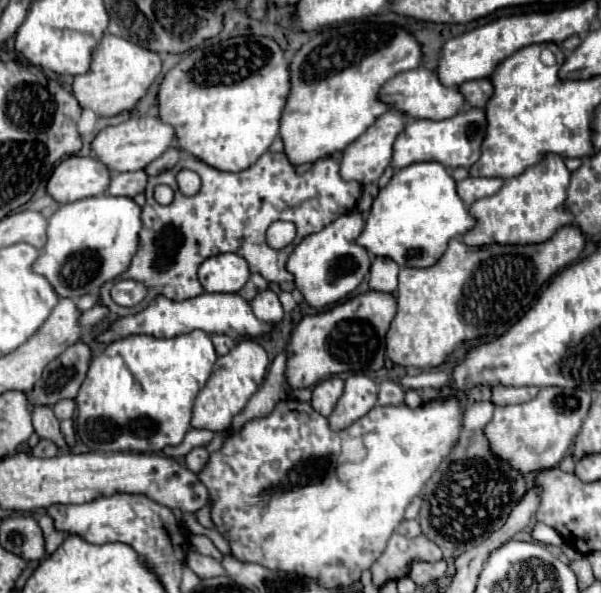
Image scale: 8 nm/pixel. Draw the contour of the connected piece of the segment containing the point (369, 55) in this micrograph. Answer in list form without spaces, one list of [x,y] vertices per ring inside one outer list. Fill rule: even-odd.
[[[359,20],[355,24],[339,24],[321,30],[315,38],[303,44],[289,62],[289,78],[291,92],[285,102],[285,110],[281,114],[281,130],[279,136],[285,144],[285,154],[289,154],[289,162],[293,166],[309,164],[319,158],[325,158],[333,152],[341,152],[347,144],[359,138],[389,106],[377,102],[379,88],[393,76],[403,70],[413,70],[421,66],[421,50],[411,34],[393,24],[367,24],[367,20]]]

